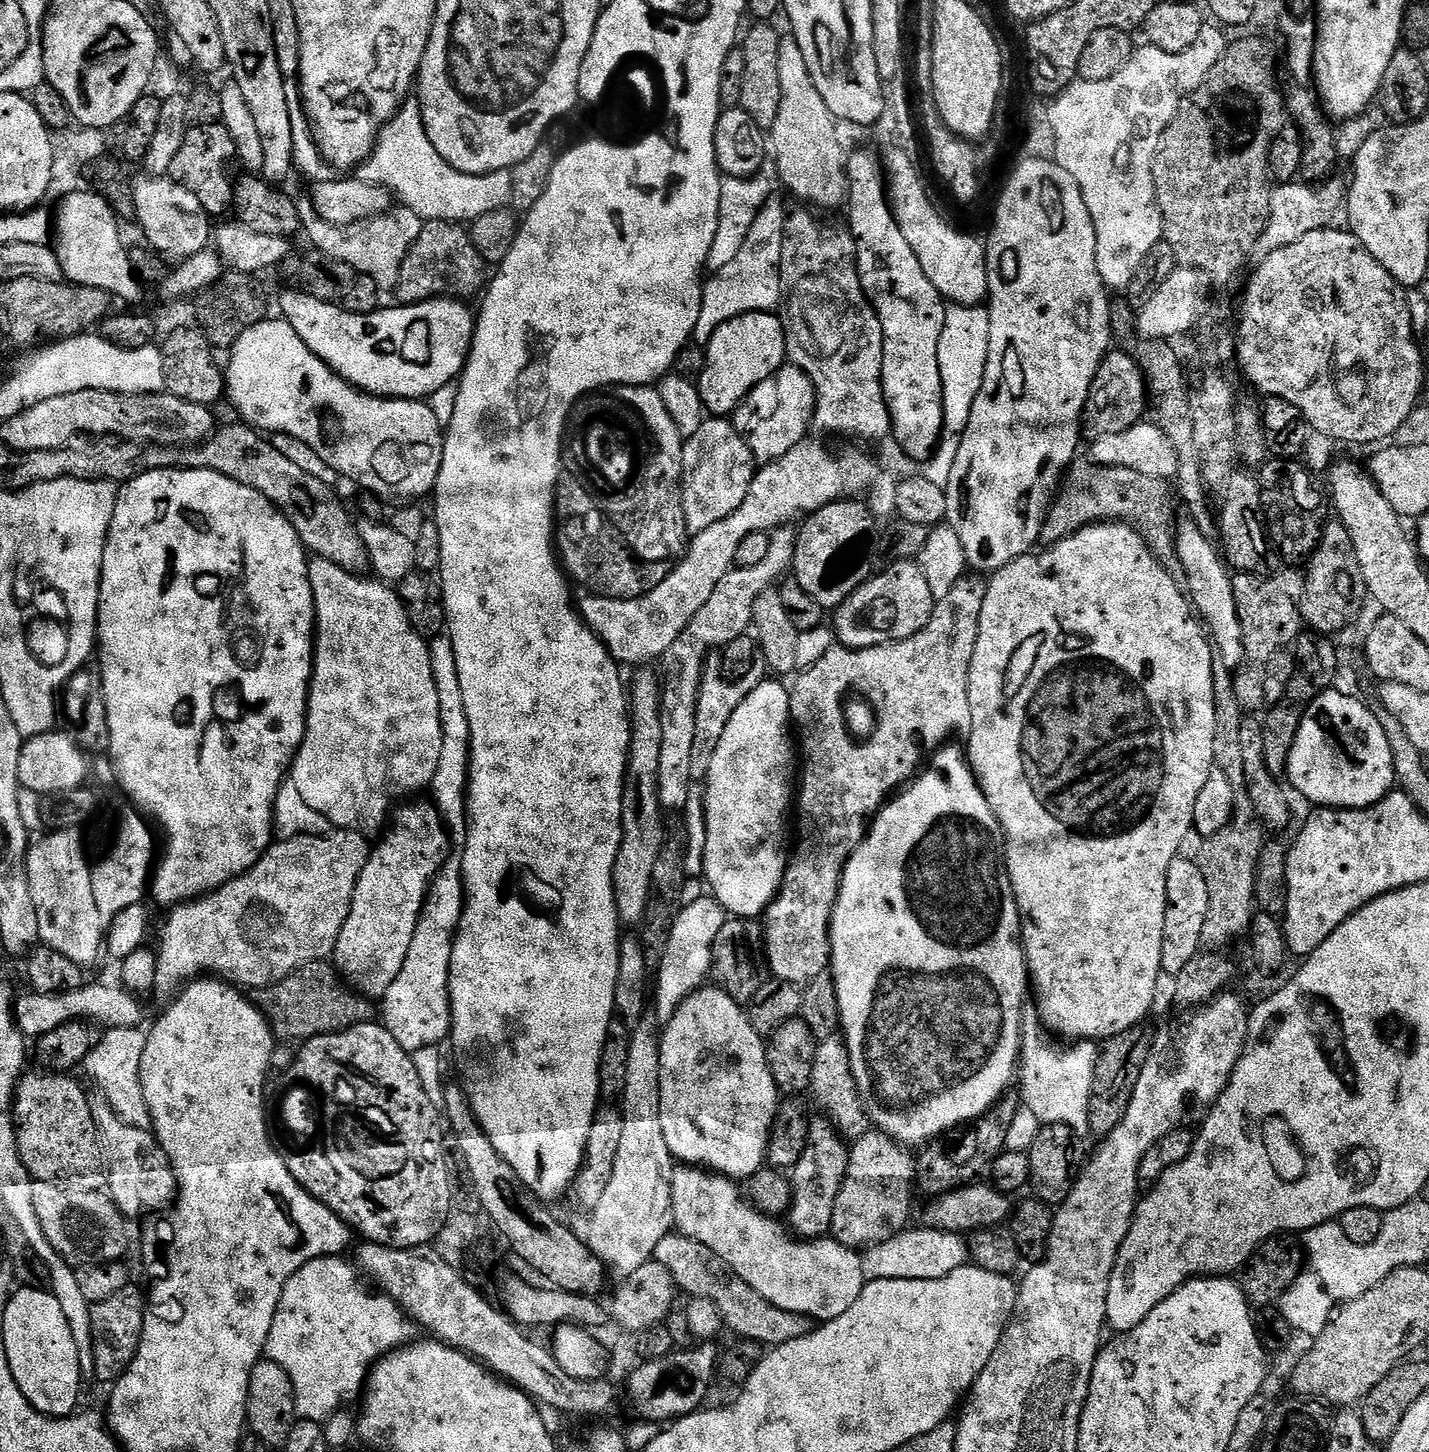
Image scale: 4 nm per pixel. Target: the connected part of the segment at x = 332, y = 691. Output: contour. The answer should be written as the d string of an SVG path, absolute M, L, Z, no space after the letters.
M313 559L308 565L310 590L313 594L313 606L316 608L316 631L312 649L312 680L308 683L308 717L306 718L304 740L296 750L296 758L290 769L290 782L302 794L302 802L310 806L310 810L318 810L328 820L333 829L346 832L362 832L373 834L384 824L384 819L393 811L392 803L403 796L412 796L431 785L434 774L438 770L438 758L442 758L442 722L438 706L438 686L434 686L434 670L428 653L429 641L417 634L406 618L406 610L402 606L399 595L387 583L375 578L361 578L347 572L342 566L334 566L334 562Z

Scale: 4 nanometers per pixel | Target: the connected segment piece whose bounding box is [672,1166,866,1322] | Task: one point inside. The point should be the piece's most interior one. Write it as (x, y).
(821, 1279)

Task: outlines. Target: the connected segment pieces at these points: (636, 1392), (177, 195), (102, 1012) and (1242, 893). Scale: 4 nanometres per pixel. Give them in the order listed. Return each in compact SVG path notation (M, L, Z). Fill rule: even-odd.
M704 1342L699 1345L701 1348L691 1346L675 1350L669 1356L657 1360L643 1361L626 1381L626 1404L636 1411L635 1419L664 1426L697 1411L708 1396L712 1375L714 1378L718 1372L714 1345L712 1342Z
M144 174L141 177L141 180L137 179L132 185L136 207L134 220L135 223L140 223L140 228L148 239L144 239L147 247L160 254L165 252L168 256L176 256L175 258L193 256L205 251L210 244L210 217L202 202L198 202L198 198L190 194L190 190L174 183L168 176Z
M85 983L82 988L69 988L62 992L33 992L29 991L15 1001L14 1019L20 1027L20 1032L26 1038L45 1036L50 1030L62 1026L71 1020L87 1020L93 1025L105 1024L108 1028L132 1028L144 1012L135 995L123 986L112 984Z
M1244 798L1239 801L1238 811L1234 817L1234 823L1218 834L1207 837L1200 848L1200 853L1194 856L1196 864L1202 870L1202 878L1206 878L1206 886L1210 890L1210 910L1206 914L1206 926L1202 926L1202 945L1208 950L1224 950L1227 944L1232 944L1240 935L1247 933L1252 927L1254 905L1256 895L1254 894L1254 878L1256 867L1262 847L1260 840L1261 829L1257 827L1256 809L1251 800Z

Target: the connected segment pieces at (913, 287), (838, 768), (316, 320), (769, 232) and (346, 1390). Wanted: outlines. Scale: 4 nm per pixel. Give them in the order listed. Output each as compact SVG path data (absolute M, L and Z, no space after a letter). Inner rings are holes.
M856 152L847 157L848 221L846 227L856 243L856 265L860 281L868 299L875 308L882 334L884 335L884 357L882 358L882 386L888 409L892 415L892 436L896 444L912 460L923 462L932 456L940 445L940 436L944 433L944 391L942 390L942 370L938 370L938 338L942 338L942 326L946 322L944 313L946 301L938 290L934 290L934 282L926 278L922 265L914 250L910 250L910 242L906 242L902 230L898 230L898 222L888 202L886 173L881 157L872 152Z
M966 574L946 598L936 601L930 622L926 622L918 634L873 648L833 646L818 662L803 669L795 677L797 680L790 684L788 697L792 724L798 733L799 755L800 752L804 755L804 769L798 772L800 841L796 844L796 853L791 853L788 869L784 871L780 893L768 907L762 924L766 968L775 979L806 986L829 971L832 911L840 893L840 879L852 851L864 841L870 821L889 797L903 789L921 771L925 763L924 752L935 753L951 741L948 740L951 736L964 734L964 726L972 726L968 679L987 589L987 583L979 575ZM848 692L863 698L876 712L876 728L867 739L856 739L848 731L845 716L845 705L850 696Z
M303 290L291 291L281 298L279 315L294 326L298 338L302 338L302 342L306 342L306 346L310 346L310 350L318 354L324 364L329 364L353 388L372 396L383 396L389 400L424 400L457 379L468 361L468 352L472 348L474 312L468 309L465 301L437 298L396 308L384 306L363 316L344 311L339 303L322 302Z
M774 194L762 206L754 226L750 226L750 235L742 246L741 252L722 270L707 277L702 298L702 314L694 337L695 343L706 346L714 338L714 330L742 314L751 312L775 313L781 307L780 298L780 263L782 262L782 242L784 227L789 213L784 212L784 204L779 195Z
M323 1256L321 1260L312 1260L302 1266L302 1270L295 1272L286 1282L270 1326L266 1356L290 1374L290 1382L294 1382L297 1417L323 1422L341 1411L347 1400L361 1399L368 1373L376 1361L397 1348L405 1347L413 1339L412 1328L413 1321L404 1309L390 1297L373 1291L362 1279L355 1263L347 1264L340 1256Z

